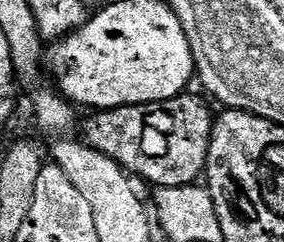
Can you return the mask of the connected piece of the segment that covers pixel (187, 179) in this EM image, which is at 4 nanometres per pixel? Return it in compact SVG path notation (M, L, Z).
M184 92L164 102L95 110L83 126L82 137L88 146L109 156L128 174L152 182L152 187L198 183L207 168L213 113L197 95L191 93Z

